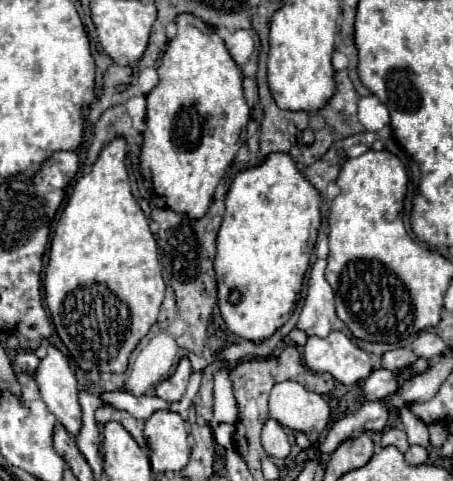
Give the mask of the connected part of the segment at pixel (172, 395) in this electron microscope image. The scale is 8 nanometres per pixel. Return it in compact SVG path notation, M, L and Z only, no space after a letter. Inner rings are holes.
M183 357L175 369L175 373L161 381L157 387L155 387L155 393L157 397L173 403L173 401L181 401L181 397L185 395L185 387L187 387L187 381L189 381L189 375L191 375L191 363L187 357Z

